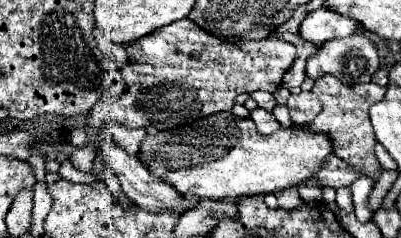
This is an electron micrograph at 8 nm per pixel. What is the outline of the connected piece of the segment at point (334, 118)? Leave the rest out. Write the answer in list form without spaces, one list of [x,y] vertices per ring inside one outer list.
[[[321,76],[311,94],[315,94],[321,102],[323,102],[323,110],[319,112],[319,116],[309,124],[309,132],[323,132],[329,136],[331,144],[333,144],[333,154],[341,160],[345,160],[345,164],[349,164],[351,168],[359,170],[361,176],[373,178],[375,182],[381,178],[381,174],[385,172],[385,168],[381,166],[381,162],[377,160],[373,146],[375,146],[375,134],[373,134],[373,126],[369,120],[369,108],[371,104],[383,100],[385,96],[385,86],[377,86],[373,82],[369,84],[355,84],[355,86],[347,86],[343,84],[339,78],[335,76]]]

